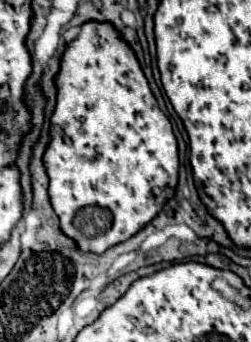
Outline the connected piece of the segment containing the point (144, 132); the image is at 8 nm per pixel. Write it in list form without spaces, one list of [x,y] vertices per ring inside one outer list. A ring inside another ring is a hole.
[[[90,21],[82,25],[80,35],[68,43],[68,49],[62,55],[56,85],[58,103],[50,127],[52,141],[44,153],[44,165],[50,177],[50,201],[60,217],[60,227],[78,243],[82,251],[104,253],[146,227],[166,205],[166,201],[174,197],[178,183],[178,143],[172,123],[160,111],[134,51],[122,41],[120,33],[110,23]],[[88,205],[98,205],[112,213],[112,225],[106,233],[86,237],[74,227],[76,211]]]

